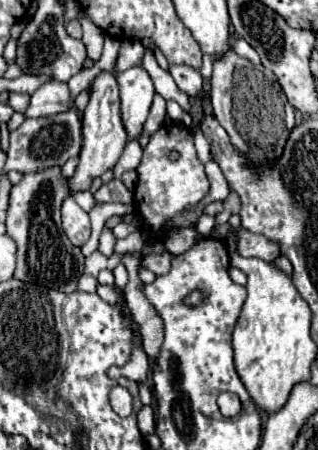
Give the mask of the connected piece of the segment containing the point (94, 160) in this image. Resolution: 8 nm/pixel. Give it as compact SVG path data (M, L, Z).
M101 71L93 85L91 85L91 97L83 111L83 145L79 153L79 165L75 173L67 179L67 189L71 195L87 191L95 177L103 175L107 169L113 169L117 159L123 153L123 147L127 143L127 133L121 123L119 115L119 89L117 79L113 71Z

